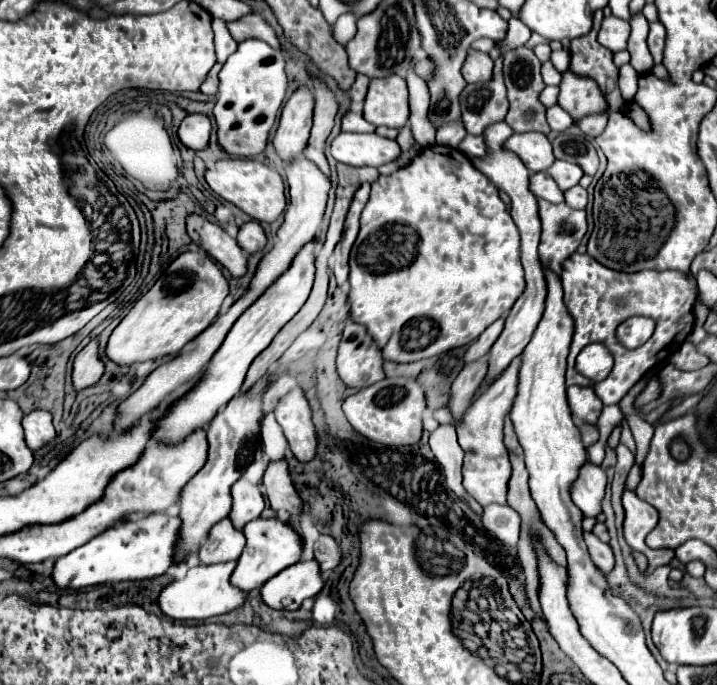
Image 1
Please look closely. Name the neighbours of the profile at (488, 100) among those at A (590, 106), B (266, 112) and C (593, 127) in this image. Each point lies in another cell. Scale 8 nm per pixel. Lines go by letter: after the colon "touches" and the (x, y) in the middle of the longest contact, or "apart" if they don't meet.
A: apart
B: apart
C: apart

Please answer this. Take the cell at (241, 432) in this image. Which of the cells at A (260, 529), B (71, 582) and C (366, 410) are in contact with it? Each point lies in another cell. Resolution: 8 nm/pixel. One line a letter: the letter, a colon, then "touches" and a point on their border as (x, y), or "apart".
A: apart
B: touches (176, 539)
C: apart

